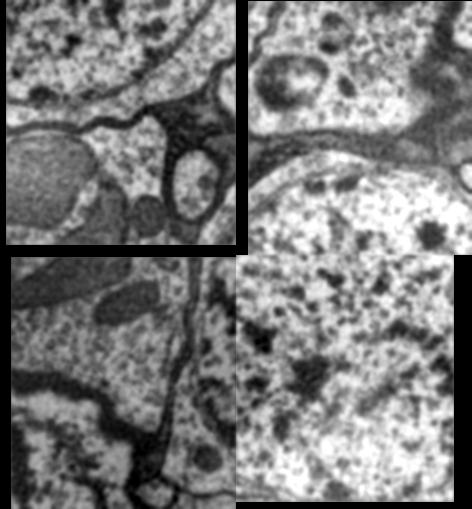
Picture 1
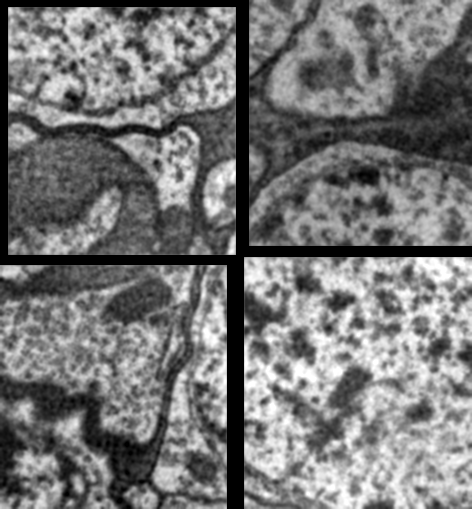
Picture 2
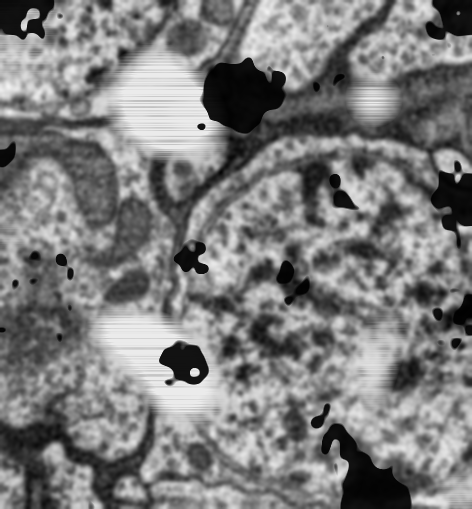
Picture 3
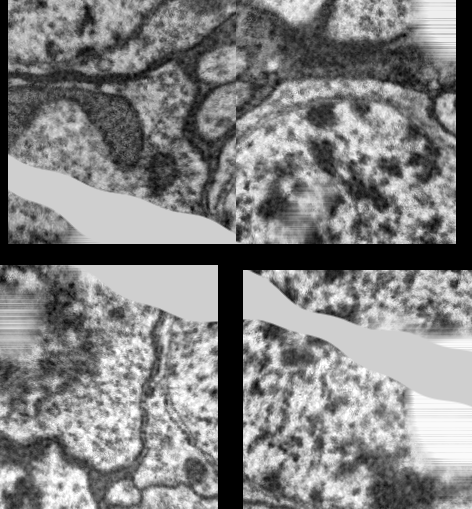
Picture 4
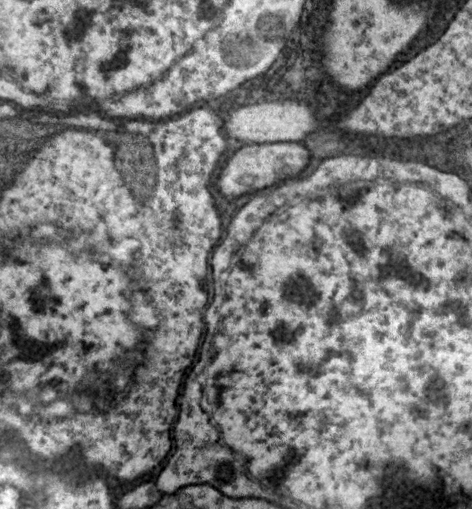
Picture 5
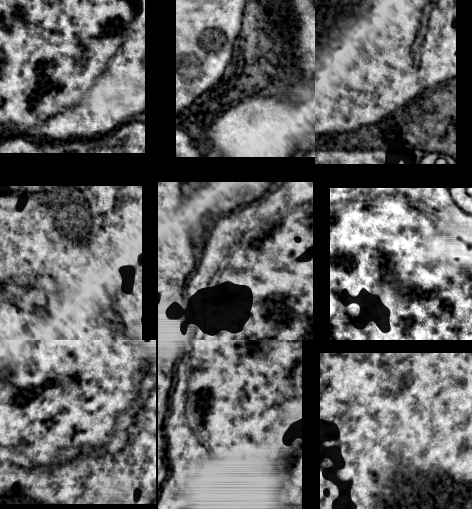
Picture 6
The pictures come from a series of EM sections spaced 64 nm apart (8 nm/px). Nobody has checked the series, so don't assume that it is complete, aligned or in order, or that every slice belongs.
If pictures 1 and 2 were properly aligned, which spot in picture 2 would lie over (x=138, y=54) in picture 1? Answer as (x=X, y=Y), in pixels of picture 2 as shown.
(x=173, y=65)

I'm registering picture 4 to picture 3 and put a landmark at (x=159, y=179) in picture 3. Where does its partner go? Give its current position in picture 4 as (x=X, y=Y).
(x=186, y=130)

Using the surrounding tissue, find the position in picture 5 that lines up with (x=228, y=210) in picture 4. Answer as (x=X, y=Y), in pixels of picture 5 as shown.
(x=231, y=284)

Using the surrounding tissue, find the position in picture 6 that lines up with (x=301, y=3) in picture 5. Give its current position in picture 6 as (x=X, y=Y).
(x=242, y=11)

